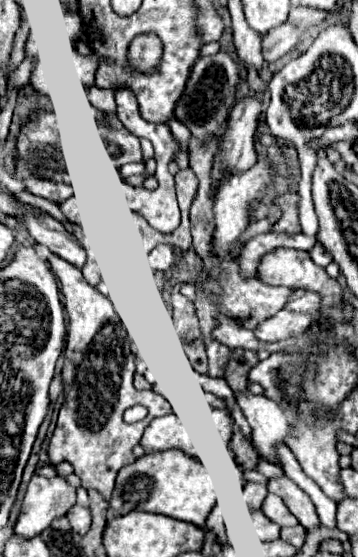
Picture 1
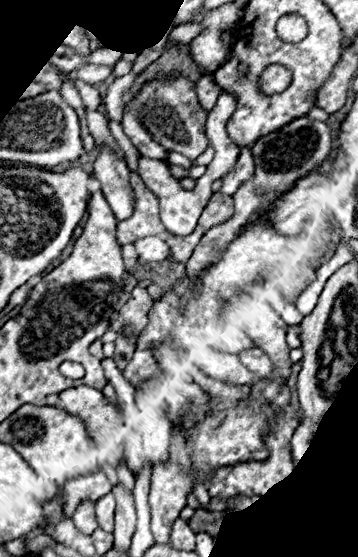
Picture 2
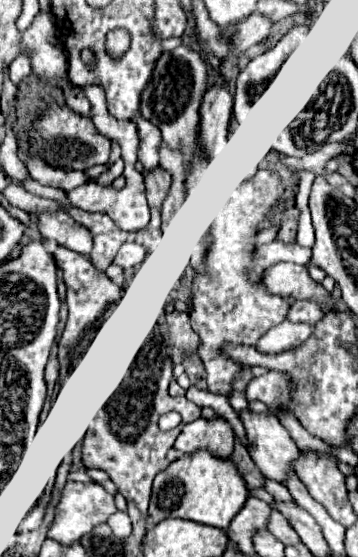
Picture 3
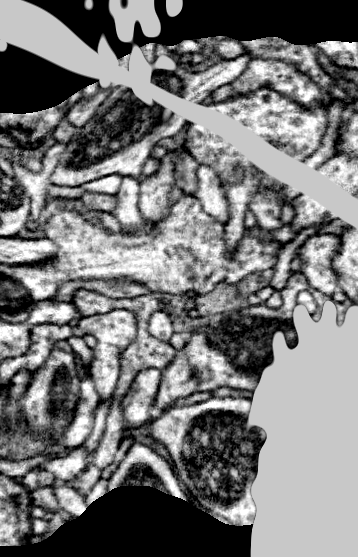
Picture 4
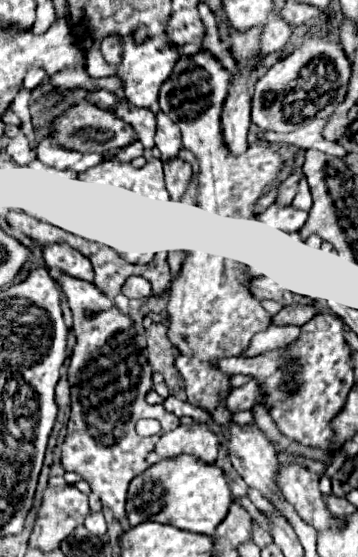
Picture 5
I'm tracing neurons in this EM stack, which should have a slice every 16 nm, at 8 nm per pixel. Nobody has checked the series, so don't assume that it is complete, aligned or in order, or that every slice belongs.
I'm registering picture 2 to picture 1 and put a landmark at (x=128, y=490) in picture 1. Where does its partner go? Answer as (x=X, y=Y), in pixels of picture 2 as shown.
(x=18, y=425)

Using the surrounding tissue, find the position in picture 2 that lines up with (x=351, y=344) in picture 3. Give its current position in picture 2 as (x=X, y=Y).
(x=276, y=415)

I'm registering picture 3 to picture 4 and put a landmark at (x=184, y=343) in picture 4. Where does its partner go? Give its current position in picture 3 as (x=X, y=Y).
(x=112, y=277)

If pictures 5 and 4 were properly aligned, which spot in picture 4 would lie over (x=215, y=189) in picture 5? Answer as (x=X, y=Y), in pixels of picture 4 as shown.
(x=94, y=265)

